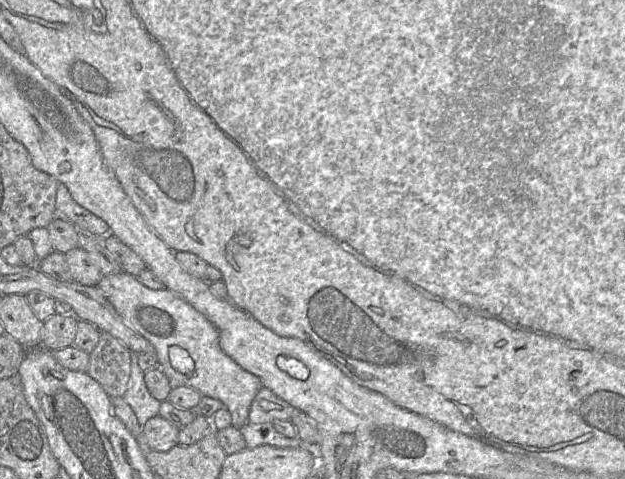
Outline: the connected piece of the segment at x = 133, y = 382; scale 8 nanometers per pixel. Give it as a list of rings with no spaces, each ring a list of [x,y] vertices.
[[[132,352],[131,378],[123,399],[134,411],[139,424],[144,427],[149,419],[158,416],[161,402],[148,391],[144,380],[145,372],[139,367],[137,357],[138,354]]]

